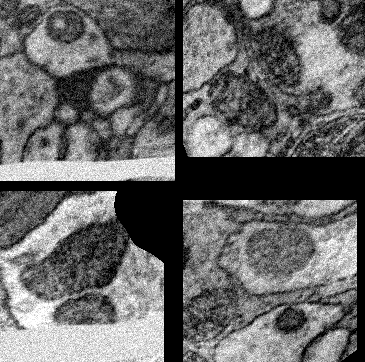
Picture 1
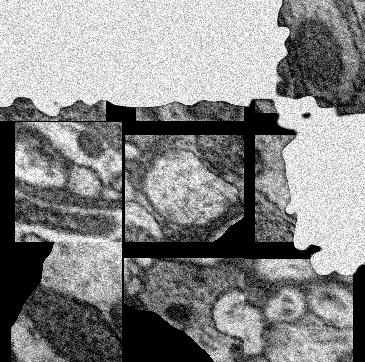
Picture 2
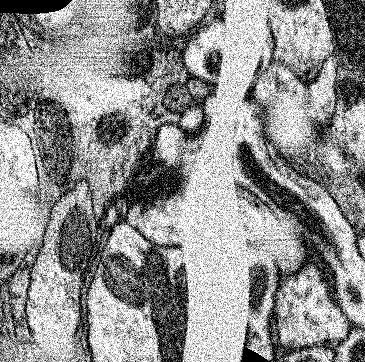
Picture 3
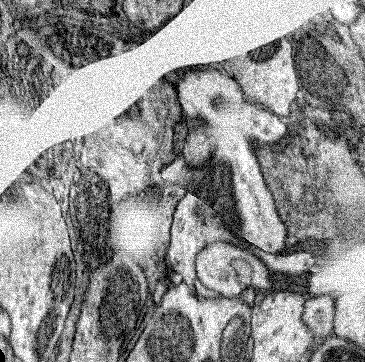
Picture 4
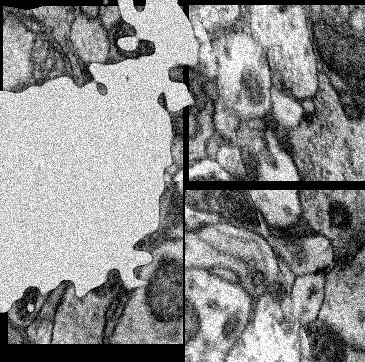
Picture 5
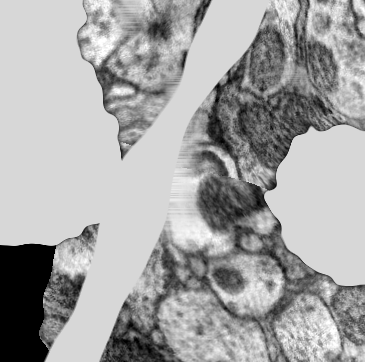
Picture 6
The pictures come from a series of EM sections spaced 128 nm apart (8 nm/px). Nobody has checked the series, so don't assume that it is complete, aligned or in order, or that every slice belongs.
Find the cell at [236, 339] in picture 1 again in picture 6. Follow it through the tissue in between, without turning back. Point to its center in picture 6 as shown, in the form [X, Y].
[356, 80]

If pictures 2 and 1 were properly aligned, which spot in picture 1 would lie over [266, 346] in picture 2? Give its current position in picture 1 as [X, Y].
[22, 63]

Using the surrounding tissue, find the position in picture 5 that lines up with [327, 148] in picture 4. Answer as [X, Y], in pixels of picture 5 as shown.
[350, 129]

